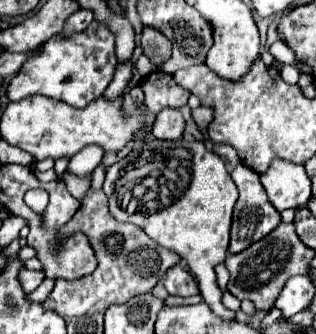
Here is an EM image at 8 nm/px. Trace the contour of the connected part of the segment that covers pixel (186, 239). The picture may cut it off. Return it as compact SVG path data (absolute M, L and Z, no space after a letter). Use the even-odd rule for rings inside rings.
M153 138L107 170L103 192L109 198L111 214L119 222L131 222L143 228L159 246L177 252L187 262L199 280L203 300L217 316L235 318L235 312L221 304L223 292L217 286L213 270L227 258L231 216L237 202L237 186L221 156L211 152L203 142ZM141 180L145 180L143 194L133 194L133 188Z

